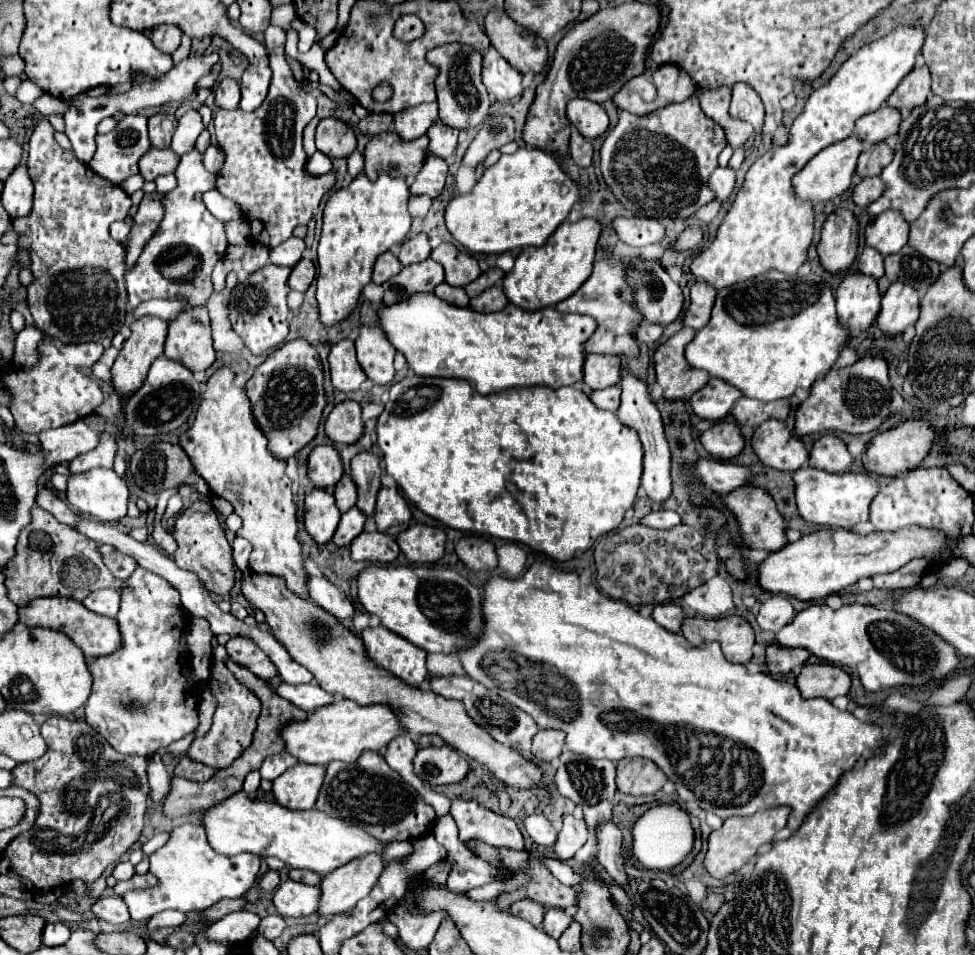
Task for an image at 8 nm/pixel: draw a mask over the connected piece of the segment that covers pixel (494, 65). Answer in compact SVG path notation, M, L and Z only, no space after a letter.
M490 47L484 55L482 79L490 97L496 101L508 101L522 95L522 73L510 67L510 63L494 47Z

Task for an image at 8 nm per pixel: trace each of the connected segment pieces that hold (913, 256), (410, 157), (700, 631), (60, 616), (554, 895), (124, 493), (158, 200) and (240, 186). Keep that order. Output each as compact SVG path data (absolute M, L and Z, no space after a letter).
M906 245L896 255L886 255L884 265L886 265L886 273L878 279L880 293L884 293L894 281L910 283L912 287L922 291L928 289L928 285L934 283L934 279L938 279L940 275L940 265L936 261L926 259L910 245Z
M394 131L372 137L364 151L364 175L376 181L380 171L390 177L402 177L410 185L416 173L422 169L428 155L428 139L418 137L414 141L402 141Z
M728 615L720 619L686 617L682 623L682 635L692 643L718 641L722 653L732 663L748 663L752 659L754 631L740 615Z
M38 597L30 601L30 605L18 609L18 621L28 627L56 627L56 631L62 631L74 639L74 643L82 649L82 653L88 659L96 659L100 655L110 655L120 647L120 631L116 625L116 619L106 619L104 615L92 613L76 599L62 599L62 597Z
M530 847L530 859L528 859L528 865L524 869L520 869L518 873L526 873L530 877L530 881L522 887L518 887L516 891L510 891L510 893L502 893L496 897L496 905L502 909L502 911L508 911L508 907L514 903L514 901L520 901L520 899L532 899L540 905L546 905L546 907L558 907L558 909L568 909L568 907L574 907L574 889L572 887L566 887L562 885L550 871L548 867L544 865L544 853L536 847Z
M94 469L86 475L70 475L66 499L74 511L102 521L120 521L128 513L128 485L114 469Z
M150 193L144 195L140 209L134 217L134 227L130 231L130 239L126 241L126 269L132 269L138 261L138 255L142 253L142 247L146 245L146 241L154 235L154 231L158 229L162 217L164 217L164 193Z
M268 27L264 37L266 49L270 51L272 69L268 97L252 113L242 109L216 109L216 139L226 155L224 167L216 179L216 189L224 197L238 203L246 223L250 225L254 241L266 249L272 249L292 237L294 227L308 225L322 197L334 187L336 177L332 171L316 177L306 171L302 131L316 115L316 99L308 95L292 77L292 71L284 59L284 29Z

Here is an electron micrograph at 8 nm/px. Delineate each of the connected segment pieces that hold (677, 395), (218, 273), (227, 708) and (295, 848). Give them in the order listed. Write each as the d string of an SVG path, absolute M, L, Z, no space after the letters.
M684 327L666 343L662 343L654 353L656 379L658 385L664 389L664 399L668 401L676 401L682 399L686 393L700 391L710 379L706 371L694 369L684 357L684 349L694 339L694 335L696 331Z
M223 257L215 265L212 273L212 282L216 292L221 291L225 286L227 275L234 269L233 262L227 257Z
M226 669L226 683L224 685L214 683L214 695L218 701L216 713L214 713L214 723L206 737L192 741L192 745L188 749L188 757L194 761L200 761L200 763L206 763L214 769L224 769L238 755L242 755L242 751L252 741L252 733L256 729L256 719L260 715L260 701L250 689L242 687L238 683L238 679L234 679L234 675L230 675L228 669Z
M242 789L216 807L210 807L202 819L200 819L208 843L216 853L222 855L238 855L238 853L254 853L260 857L272 855L282 859L292 869L310 869L318 873L330 873L348 861L356 859L364 853L382 853L384 865L388 865L394 859L402 859L410 855L412 845L410 841L390 841L382 843L374 837L370 837L366 831L362 831L356 825L348 825L324 811L318 811L316 807L306 811L296 811L282 807L276 801L266 799L252 799Z

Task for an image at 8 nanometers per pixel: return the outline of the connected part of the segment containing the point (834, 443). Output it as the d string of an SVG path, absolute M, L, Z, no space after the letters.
M822 435L810 451L808 465L830 473L844 473L852 465L852 461L854 459L842 439L834 435Z

